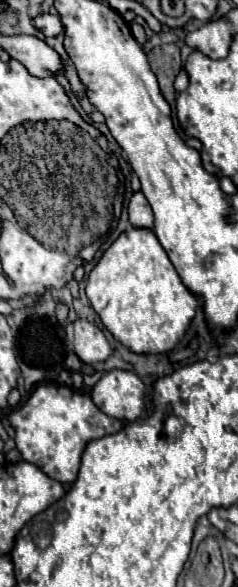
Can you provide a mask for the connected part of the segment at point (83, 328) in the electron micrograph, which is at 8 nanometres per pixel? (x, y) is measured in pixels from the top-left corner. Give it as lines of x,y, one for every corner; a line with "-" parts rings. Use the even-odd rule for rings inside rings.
77,320
73,324
73,351
85,364
97,364
111,356
111,346
105,334
87,320

